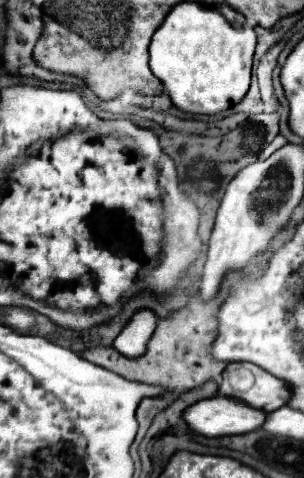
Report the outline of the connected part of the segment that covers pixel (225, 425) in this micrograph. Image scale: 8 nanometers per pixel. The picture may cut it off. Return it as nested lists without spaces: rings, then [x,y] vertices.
[[[214,396],[190,406],[184,420],[204,436],[228,436],[258,430],[264,424],[264,416],[264,410],[246,406],[238,398]]]

